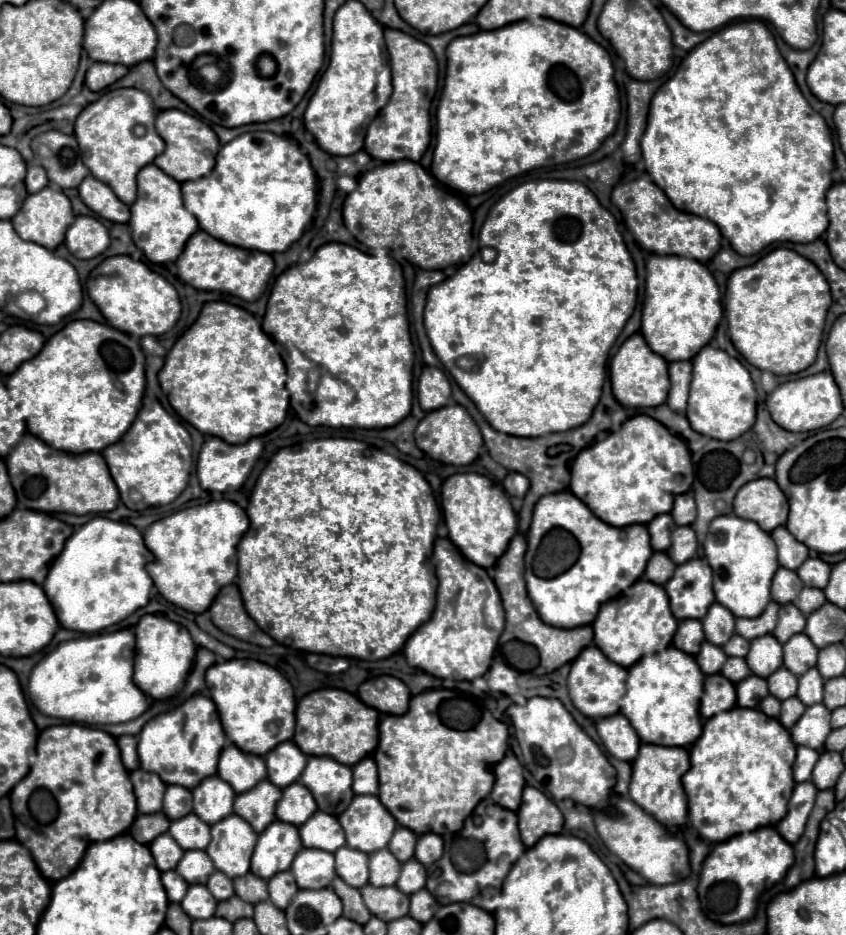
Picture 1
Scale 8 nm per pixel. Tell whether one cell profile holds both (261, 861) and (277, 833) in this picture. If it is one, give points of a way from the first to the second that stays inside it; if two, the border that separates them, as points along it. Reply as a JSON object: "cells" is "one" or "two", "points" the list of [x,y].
{"cells":"one","points":[[262,852]]}

